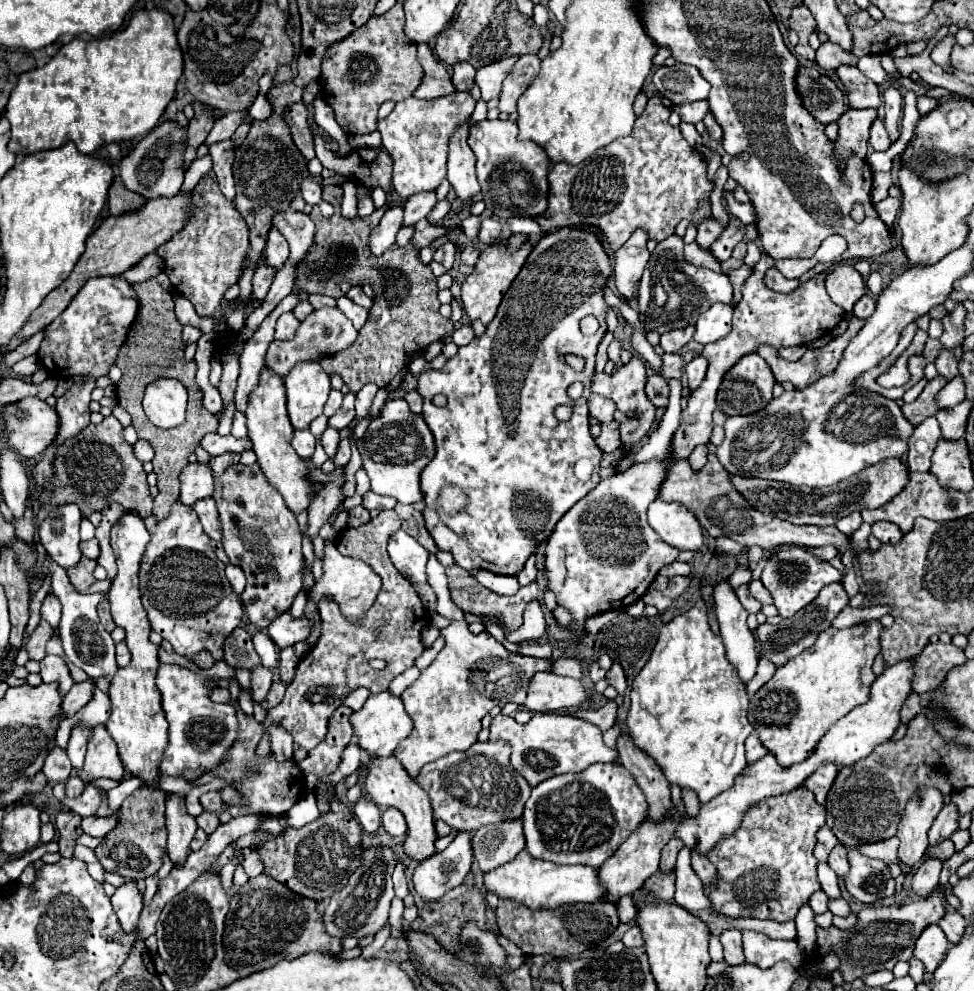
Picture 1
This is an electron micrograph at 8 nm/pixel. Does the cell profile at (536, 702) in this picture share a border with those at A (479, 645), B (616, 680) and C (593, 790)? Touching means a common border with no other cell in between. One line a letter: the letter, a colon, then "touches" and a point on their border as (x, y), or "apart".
A: touches (529, 684)
B: apart
C: apart

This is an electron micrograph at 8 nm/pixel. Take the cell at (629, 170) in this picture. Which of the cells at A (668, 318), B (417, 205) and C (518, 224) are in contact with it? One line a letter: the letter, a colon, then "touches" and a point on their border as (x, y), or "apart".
A: touches (666, 237)
B: apart
C: touches (538, 225)

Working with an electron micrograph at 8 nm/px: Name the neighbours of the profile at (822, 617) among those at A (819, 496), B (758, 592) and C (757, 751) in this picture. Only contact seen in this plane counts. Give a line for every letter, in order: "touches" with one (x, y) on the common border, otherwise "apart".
A: apart
B: apart
C: apart

